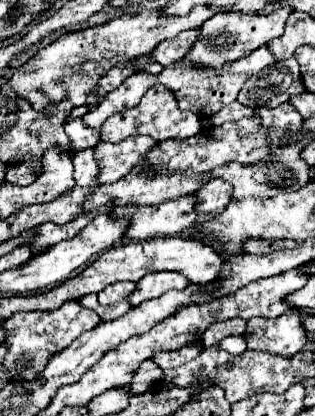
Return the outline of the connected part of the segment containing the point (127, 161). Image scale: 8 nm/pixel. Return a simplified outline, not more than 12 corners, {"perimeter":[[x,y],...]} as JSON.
{"perimeter":[[149,136],[93,146],[97,182],[115,182],[155,146]]}

